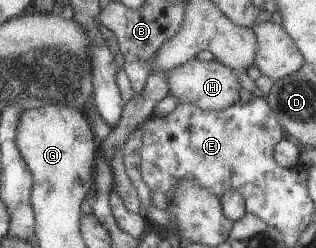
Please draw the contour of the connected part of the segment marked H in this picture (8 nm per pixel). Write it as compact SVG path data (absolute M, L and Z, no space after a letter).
M192 58L186 60L186 63L176 66L172 71L168 71L168 94L174 96L176 101L180 103L192 104L206 111L226 109L234 102L239 101L238 91L241 87L238 82L238 74L239 72L222 65L216 59L203 62Z

